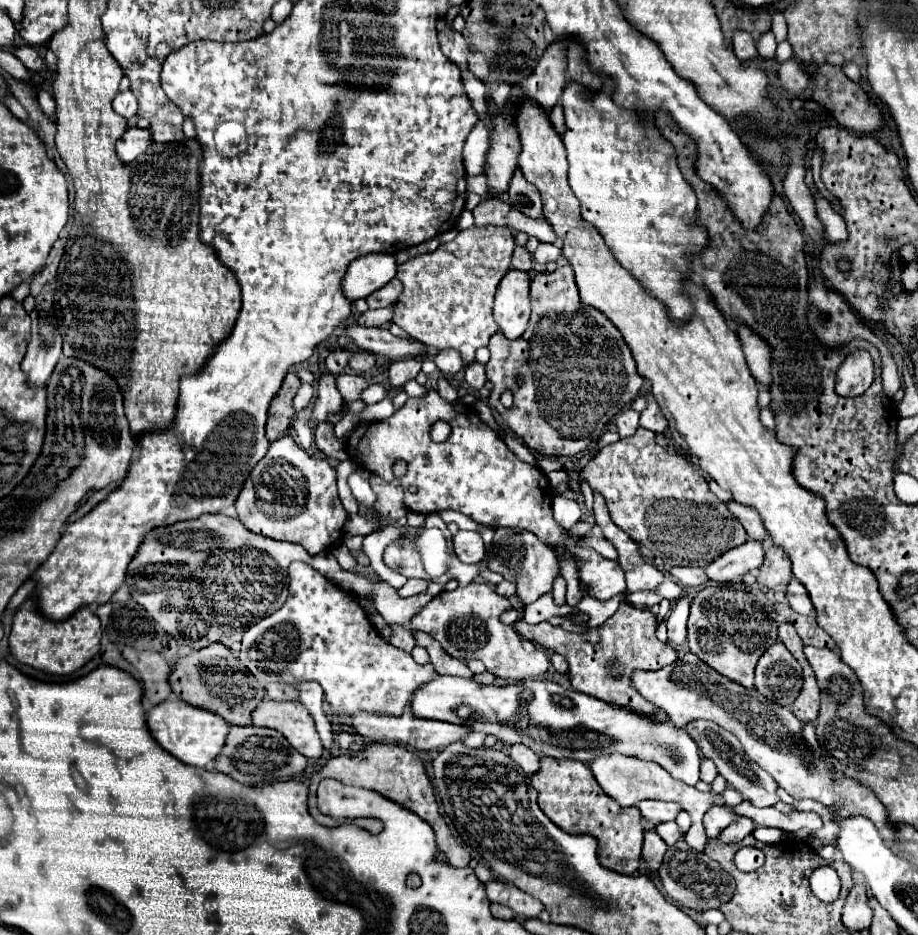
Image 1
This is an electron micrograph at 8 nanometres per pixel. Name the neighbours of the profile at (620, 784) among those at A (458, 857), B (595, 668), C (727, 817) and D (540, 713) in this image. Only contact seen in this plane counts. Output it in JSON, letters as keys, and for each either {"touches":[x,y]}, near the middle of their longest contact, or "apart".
{"A":"apart","B":"apart","C":{"touches":[711,807]},"D":{"touches":[644,760]}}

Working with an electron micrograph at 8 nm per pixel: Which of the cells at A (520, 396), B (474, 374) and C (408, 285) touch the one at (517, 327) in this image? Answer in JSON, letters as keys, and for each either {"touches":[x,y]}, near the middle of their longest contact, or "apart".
{"A":{"touches":[529,316]},"B":"apart","C":{"touches":[493,299]}}

